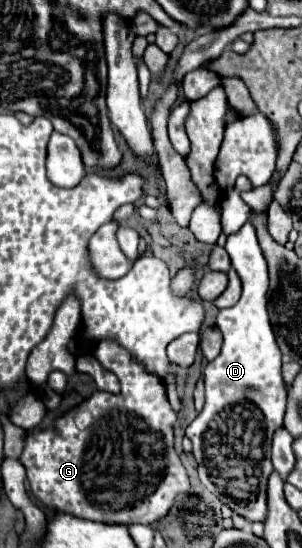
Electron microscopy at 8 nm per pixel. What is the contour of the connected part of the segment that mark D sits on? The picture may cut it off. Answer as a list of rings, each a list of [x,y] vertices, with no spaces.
[[[252,220],[228,236],[226,252],[232,260],[232,268],[238,272],[242,280],[242,298],[232,306],[218,312],[218,328],[224,334],[222,352],[218,358],[208,362],[204,368],[204,382],[206,382],[206,406],[194,418],[194,422],[186,428],[186,436],[192,442],[192,454],[198,462],[198,476],[202,484],[214,492],[224,504],[228,504],[234,512],[248,518],[250,522],[266,520],[266,482],[268,474],[272,472],[270,462],[270,442],[276,428],[282,426],[284,410],[286,410],[286,386],[280,374],[280,348],[276,344],[268,312],[266,312],[266,292],[268,292],[268,268],[264,262],[264,254],[260,250],[256,230]]]

